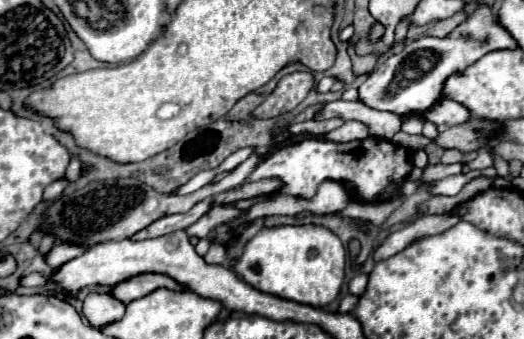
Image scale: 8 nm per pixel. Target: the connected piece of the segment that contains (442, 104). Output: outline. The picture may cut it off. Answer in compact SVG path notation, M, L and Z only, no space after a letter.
M443 97L441 101L437 101L427 113L423 113L429 121L433 121L435 125L455 125L455 123L465 123L471 119L471 113L465 105Z

